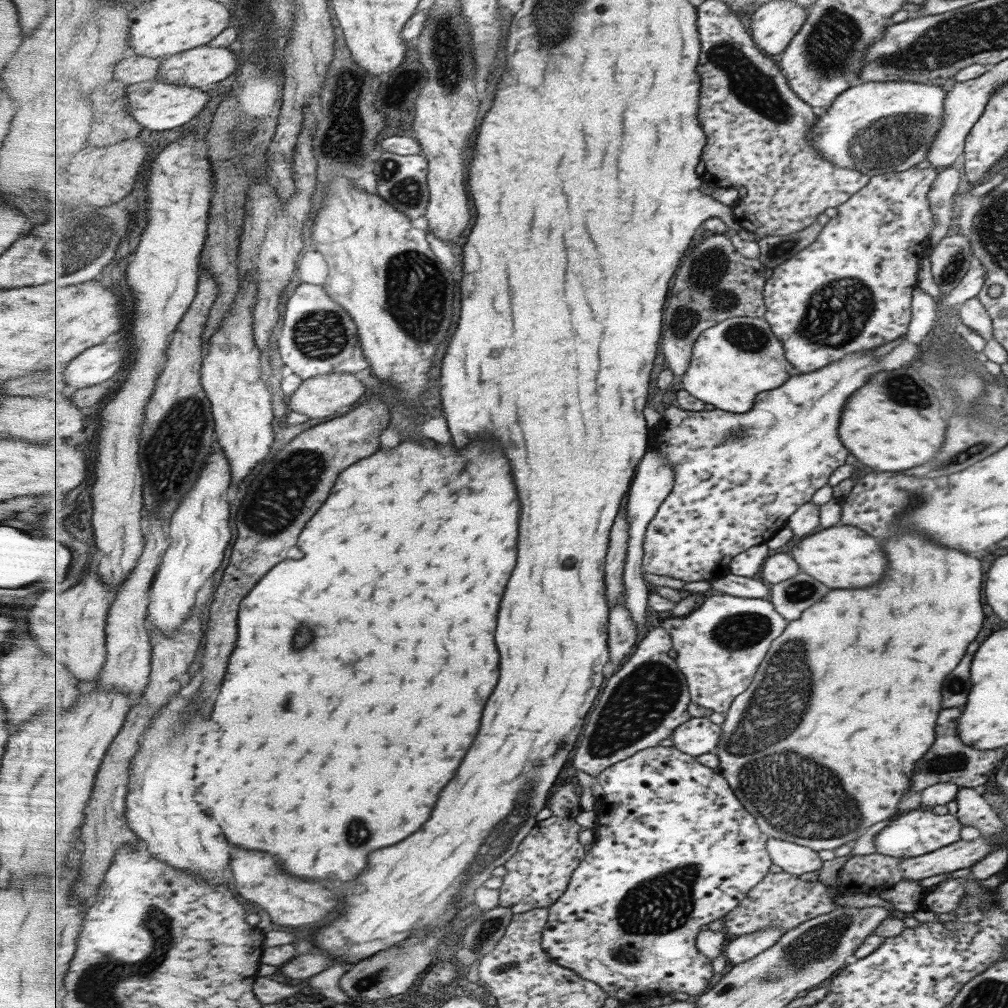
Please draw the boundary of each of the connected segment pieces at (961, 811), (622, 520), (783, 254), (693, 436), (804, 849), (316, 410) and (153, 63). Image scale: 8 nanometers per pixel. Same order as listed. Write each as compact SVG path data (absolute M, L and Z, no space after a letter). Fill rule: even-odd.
M961 787L954 800L957 807L956 819L962 825L976 828L980 836L994 836L1004 830L997 811L975 790Z
M622 507L610 534L610 547L606 561L606 583L610 608L623 601L625 594L624 570L629 548L629 514Z
M814 222L811 226L807 226L805 230L800 230L791 235L756 238L761 250L757 262L767 269L777 269L782 262L791 259L813 244L821 229L821 224Z
M869 348L867 350L860 350L859 352L852 352L846 354L843 358L840 358L835 362L831 362L828 364L828 366L815 370L813 373L801 374L801 375L791 377L787 382L785 382L783 386L780 386L779 388L770 391L765 391L763 393L760 393L761 396L759 396L759 398L756 398L756 404L753 405L753 408L749 412L743 414L733 413L727 410L721 410L717 408L711 408L711 409L707 408L699 412L694 410L683 410L679 406L669 407L668 409L666 409L666 411L664 412L664 417L661 418L660 425L656 428L655 435L654 437L651 438L649 446L654 448L655 450L659 450L660 454L662 454L664 458L668 460L668 464L670 464L672 466L672 469L675 470L676 480L675 480L675 486L673 486L672 488L672 493L667 497L667 500L665 500L664 504L660 506L660 510L656 518L648 526L647 537L645 537L645 542L644 542L645 572L649 572L651 574L658 574L659 576L670 576L671 578L676 578L677 580L684 580L685 582L697 582L697 580L714 582L717 579L723 578L724 576L727 576L729 573L731 573L730 562L738 554L744 553L746 550L752 549L754 546L759 546L762 545L763 543L767 543L769 540L775 537L776 534L779 533L781 529L787 526L788 520L792 517L793 514L797 513L797 510L800 509L800 506L807 505L808 502L811 502L811 500L813 500L813 493L815 493L817 489L820 489L821 486L825 486L825 482L827 482L827 478L831 476L832 472L835 469L839 469L840 466L843 465L843 462L845 462L845 456L847 456L847 450L845 450L845 448L841 446L841 442L839 442L839 440L835 438L835 430L837 430L837 420L839 420L839 414L841 414L841 408L843 408L843 404L845 404L845 400L849 398L849 394L851 394L851 392L855 392L855 390L857 390L857 388L859 388L859 386L861 386L861 384L863 384L863 382L865 382L865 380L867 380L869 376L875 376L877 372L881 372L881 367L879 367L878 364L879 356L869 355L869 350L873 351L873 349L874 348Z
M769 837L768 850L773 864L780 866L785 872L801 876L821 868L822 861L817 852L807 846Z
M354 373L321 374L304 380L302 385L287 397L286 401L288 411L299 412L307 415L309 419L315 420L315 418L325 418L325 416L333 416L337 412L344 412L347 410L347 406L353 406L364 398L365 392L367 392L365 384Z
M129 53L115 65L113 78L129 86L157 79L162 62L167 59L165 57L149 58Z

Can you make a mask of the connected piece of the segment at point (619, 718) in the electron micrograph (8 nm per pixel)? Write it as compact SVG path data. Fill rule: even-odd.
M660 625L651 629L637 645L634 654L628 657L628 661L615 670L615 676L607 682L607 688L603 690L585 726L581 746L577 748L577 754L573 758L573 767L576 770L598 778L599 774L617 762L637 755L643 750L657 747L662 740L672 739L677 728L691 720L691 714L687 712L689 704L693 701L688 678L683 674L676 659L669 656L669 652L674 648L672 635L666 627Z

